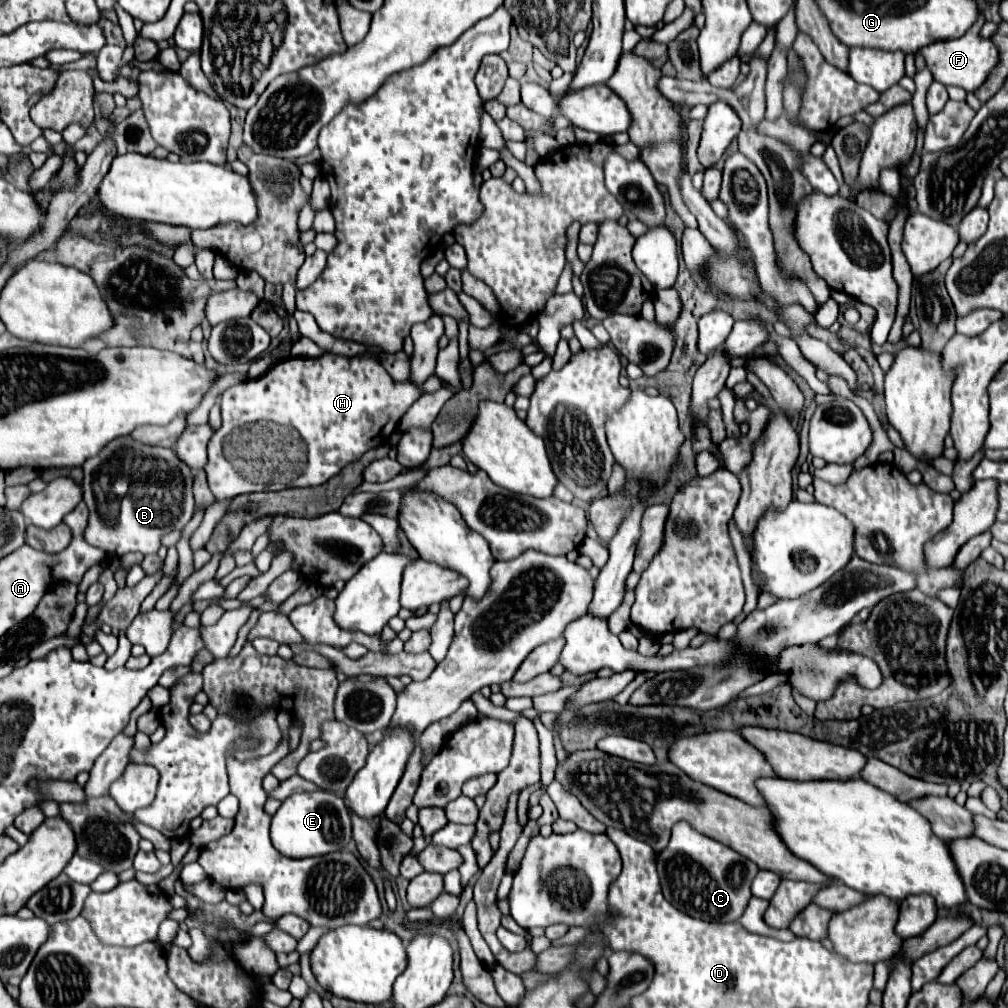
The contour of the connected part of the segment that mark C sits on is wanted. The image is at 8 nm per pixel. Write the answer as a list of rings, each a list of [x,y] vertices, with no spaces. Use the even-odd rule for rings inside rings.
[[[686,822],[672,828],[670,844],[658,854],[658,874],[664,898],[692,918],[706,922],[738,922],[752,898],[750,884],[758,866],[732,848],[696,832]]]

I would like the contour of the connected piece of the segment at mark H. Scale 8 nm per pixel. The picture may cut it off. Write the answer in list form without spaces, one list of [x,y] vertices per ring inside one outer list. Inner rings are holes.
[[[322,354],[318,358],[286,358],[280,360],[258,380],[246,380],[228,388],[220,396],[222,426],[208,444],[208,486],[216,500],[232,500],[240,494],[270,492],[284,488],[320,486],[336,476],[346,464],[358,460],[370,448],[386,442],[398,428],[404,412],[420,398],[414,384],[398,384],[382,368],[374,356],[336,356]],[[288,426],[298,432],[302,444],[292,440]]]

